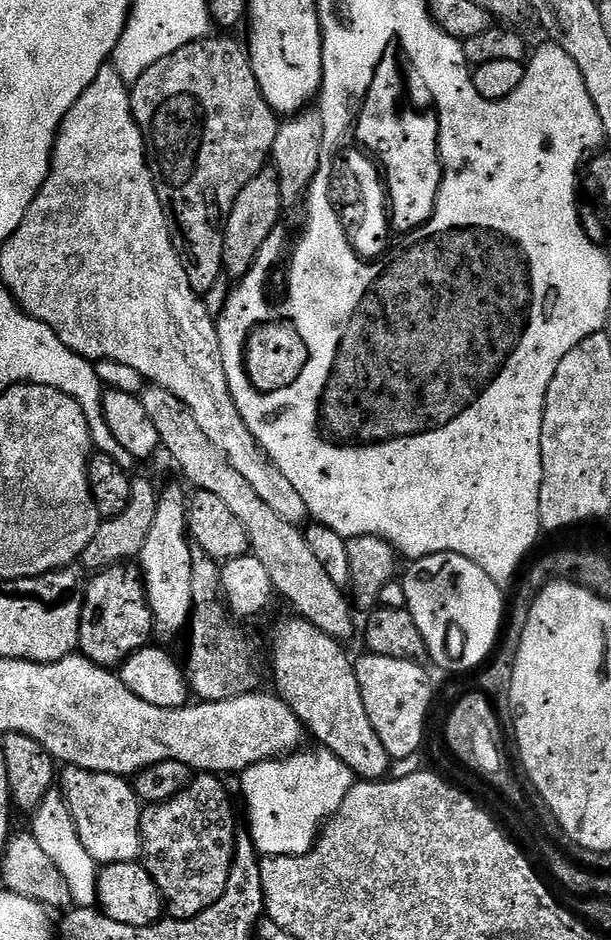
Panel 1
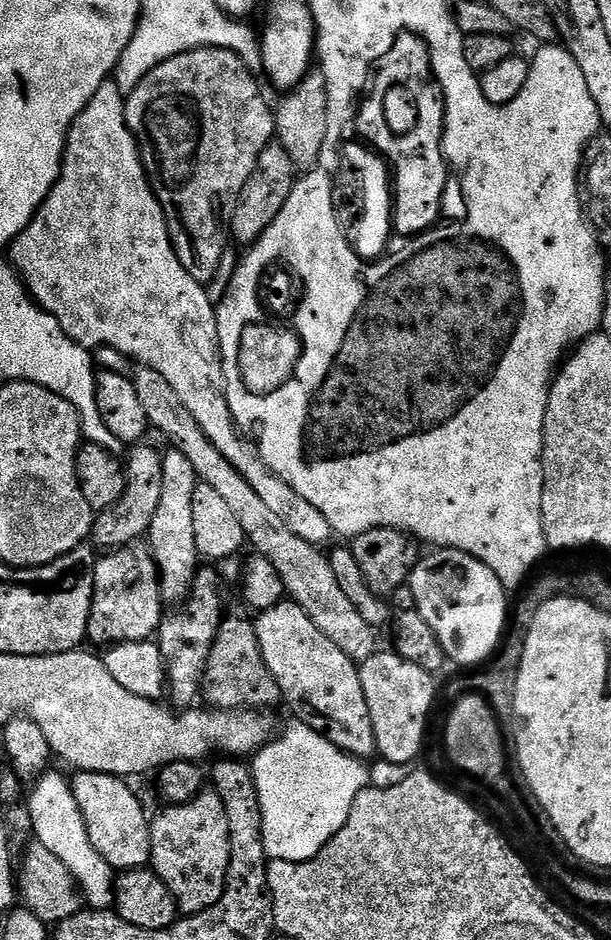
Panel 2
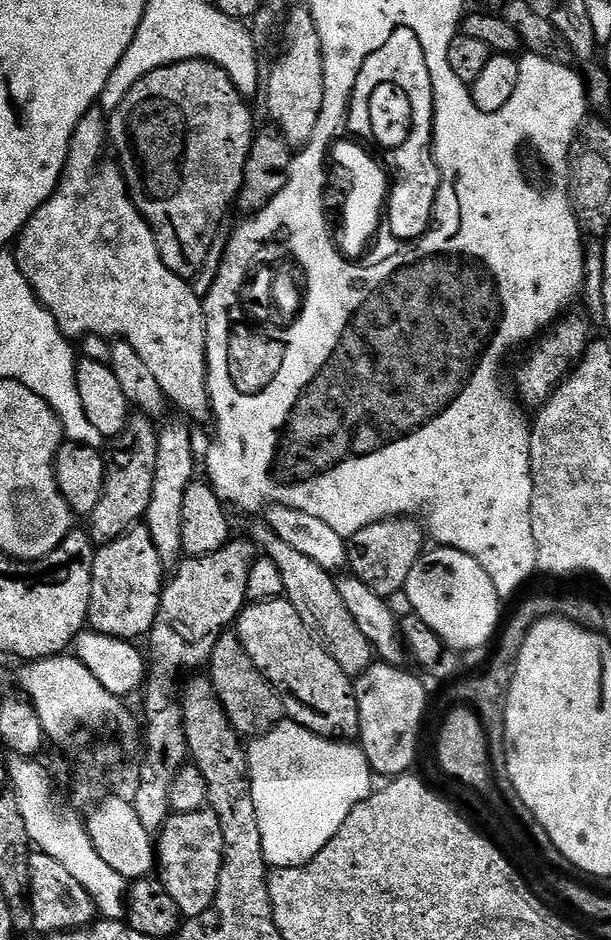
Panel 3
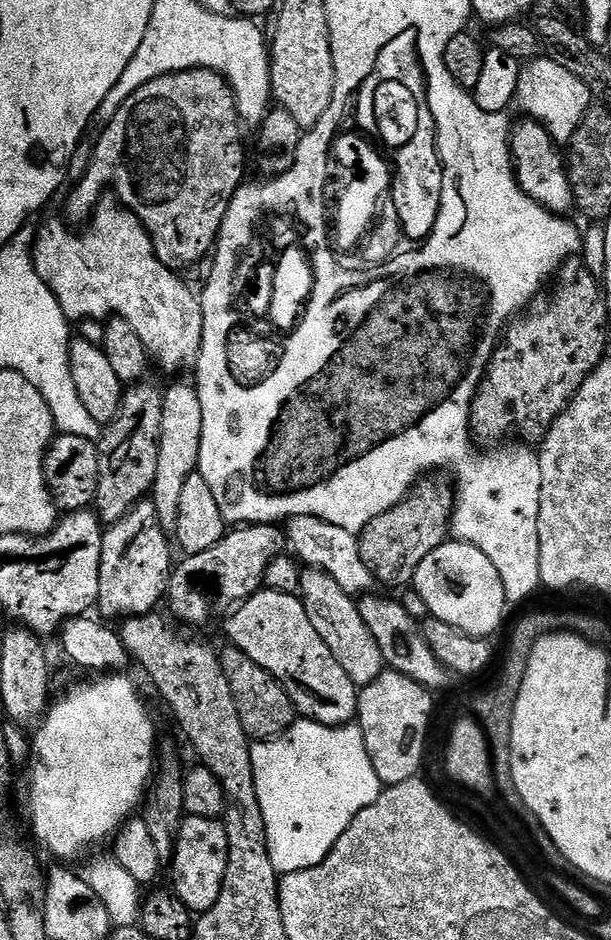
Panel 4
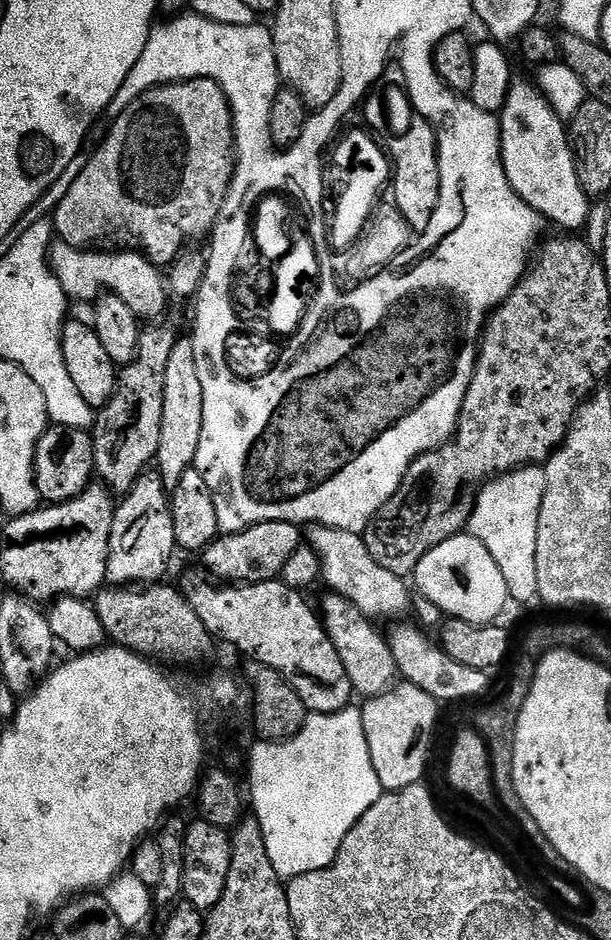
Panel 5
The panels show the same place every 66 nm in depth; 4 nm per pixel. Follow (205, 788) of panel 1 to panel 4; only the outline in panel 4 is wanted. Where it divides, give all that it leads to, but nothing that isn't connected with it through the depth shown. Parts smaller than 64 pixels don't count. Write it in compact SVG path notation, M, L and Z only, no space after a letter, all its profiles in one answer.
M185 815L178 830L176 853L170 861L173 884L171 887L177 898L194 914L209 912L214 902L218 902L218 894L222 894L227 865L228 839L223 819L211 820Z

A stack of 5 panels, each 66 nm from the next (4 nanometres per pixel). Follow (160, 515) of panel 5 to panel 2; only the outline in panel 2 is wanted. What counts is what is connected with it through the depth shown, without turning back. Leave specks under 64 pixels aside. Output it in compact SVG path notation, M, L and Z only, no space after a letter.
M147 547L119 548L116 552L101 555L95 561L92 570L92 605L88 619L89 641L111 646L152 640L165 612L165 605L160 599L156 563Z

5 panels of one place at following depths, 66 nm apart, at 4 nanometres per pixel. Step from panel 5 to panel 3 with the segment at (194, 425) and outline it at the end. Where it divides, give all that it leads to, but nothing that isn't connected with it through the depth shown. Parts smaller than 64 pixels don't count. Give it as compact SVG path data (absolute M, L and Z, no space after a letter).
M168 424L159 429L158 466L154 474L154 494L150 498L146 526L158 546L158 554L166 566L181 559L184 551L182 538L182 504L186 490L194 482L196 456L192 453L192 436L184 424Z

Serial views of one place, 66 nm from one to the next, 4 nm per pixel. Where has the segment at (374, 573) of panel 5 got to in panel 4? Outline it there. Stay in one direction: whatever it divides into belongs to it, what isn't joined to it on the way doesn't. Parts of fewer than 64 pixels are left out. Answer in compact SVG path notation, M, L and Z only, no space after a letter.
M294 516L287 521L286 540L290 548L293 548L291 551L307 567L321 568L323 572L330 574L330 578L334 578L334 582L338 582L338 586L342 586L342 590L346 590L349 596L356 598L373 591L372 572L366 566L366 562L362 562L360 542L356 532L347 532L342 526L334 526L322 518Z

